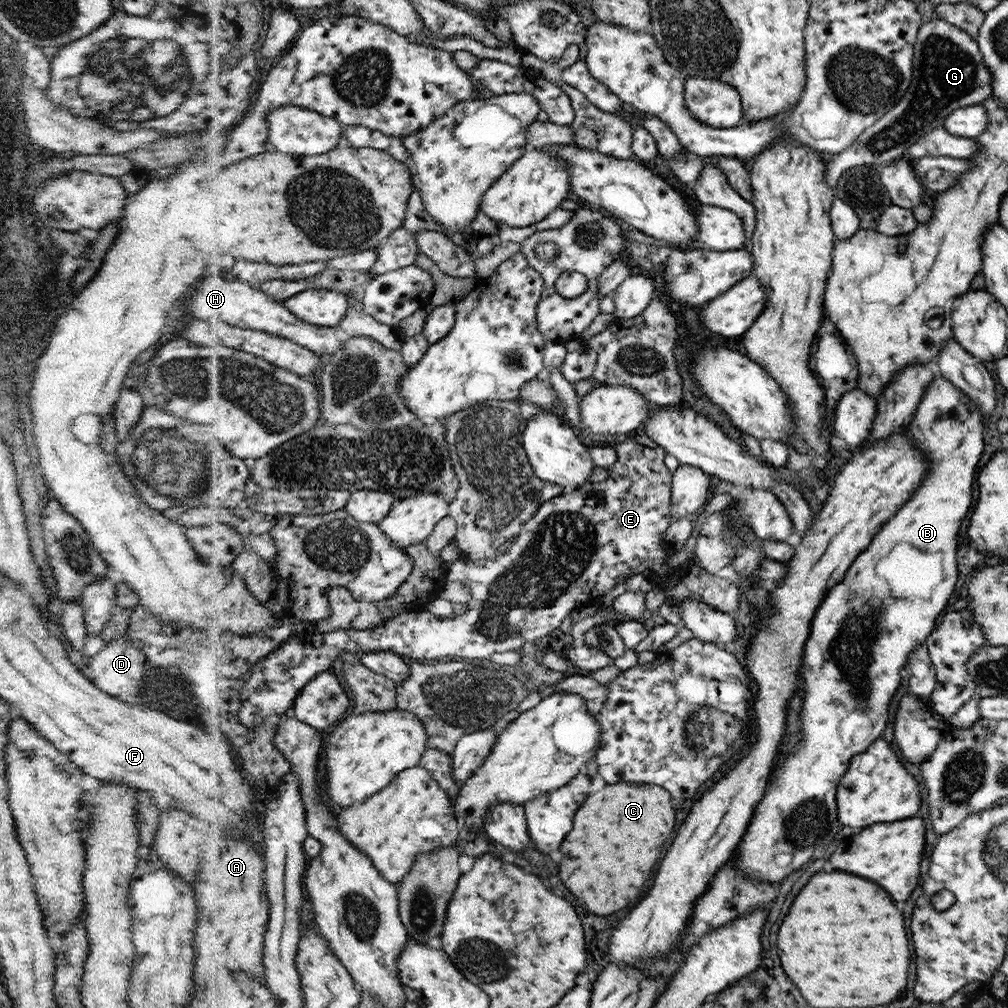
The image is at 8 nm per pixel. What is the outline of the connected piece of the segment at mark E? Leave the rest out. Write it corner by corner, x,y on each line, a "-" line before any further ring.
643,432
634,433
633,435
627,435
622,437
620,440
613,443
613,448
616,449
616,454
618,459
614,464
610,465
608,469
608,477
606,479
597,482
597,483
586,483
582,485
581,488
577,490
567,489
560,496
551,499
547,503
543,503
540,508
538,508
536,514
528,522
524,524
521,532
517,536
517,539
511,544
508,548
506,554
498,556
498,560
478,560
477,562
466,561
459,559
453,562
448,562
448,576
446,581
458,581
464,584
469,592
472,594
470,600
467,602
468,607
466,611
457,612
454,616
448,618
441,618
424,609
419,609
416,611
410,611
396,615
392,619
388,619
386,623
376,627
376,629
338,629
332,632
320,633
317,631
306,632
305,636
300,636
300,638
294,636
286,644
282,645
272,651
266,659
260,661
260,663
252,667
252,671
245,678
246,685
242,689
242,699
244,700
244,705
240,709
240,720
248,726
248,728
260,728
260,726
268,726
271,723
274,723
276,720
279,720
282,717
282,714
286,714
290,708
295,708
296,700
298,696
301,696
301,691
317,678
318,675
321,675
325,671
330,671
334,668
340,666
340,658
342,654
346,652
352,652
358,655
361,659
366,652
386,652
386,650
396,652
400,656
410,656
413,661
415,660
430,660
430,661
441,661
446,660
446,658
464,658
464,660
481,660
488,659
490,656
496,653
503,653
508,651
517,651
519,652
522,646
525,646
528,643
535,643
536,638
544,638
548,632
552,632
554,628
560,626
560,622
572,612
572,610
579,610
580,608
586,605
586,602
592,598
592,594
604,594
610,589
617,586
618,581
622,581
622,578
626,577
628,573
634,574
644,574
646,570
652,570
656,574
660,574
660,579
654,581
657,587
664,587
666,585
670,586
676,583
678,580
682,580
682,576
685,575
686,570
684,567
674,568
668,567
668,550
664,546
664,540
662,540
662,534
668,536
670,523
673,522
672,517
672,486
673,486
673,473
664,465
664,457
666,456
665,449
661,445
656,444
654,440
646,437

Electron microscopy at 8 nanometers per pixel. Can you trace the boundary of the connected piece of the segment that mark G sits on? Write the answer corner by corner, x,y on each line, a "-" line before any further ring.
944,20
924,23
918,30
913,57
913,82
909,90
892,111
886,112
871,127
862,131
846,150
827,158
826,184
830,184
835,193
836,184
846,170
854,166
890,164
907,156
910,145
932,129
942,126
957,108
982,105
993,93
993,76
990,68
986,67
977,41

